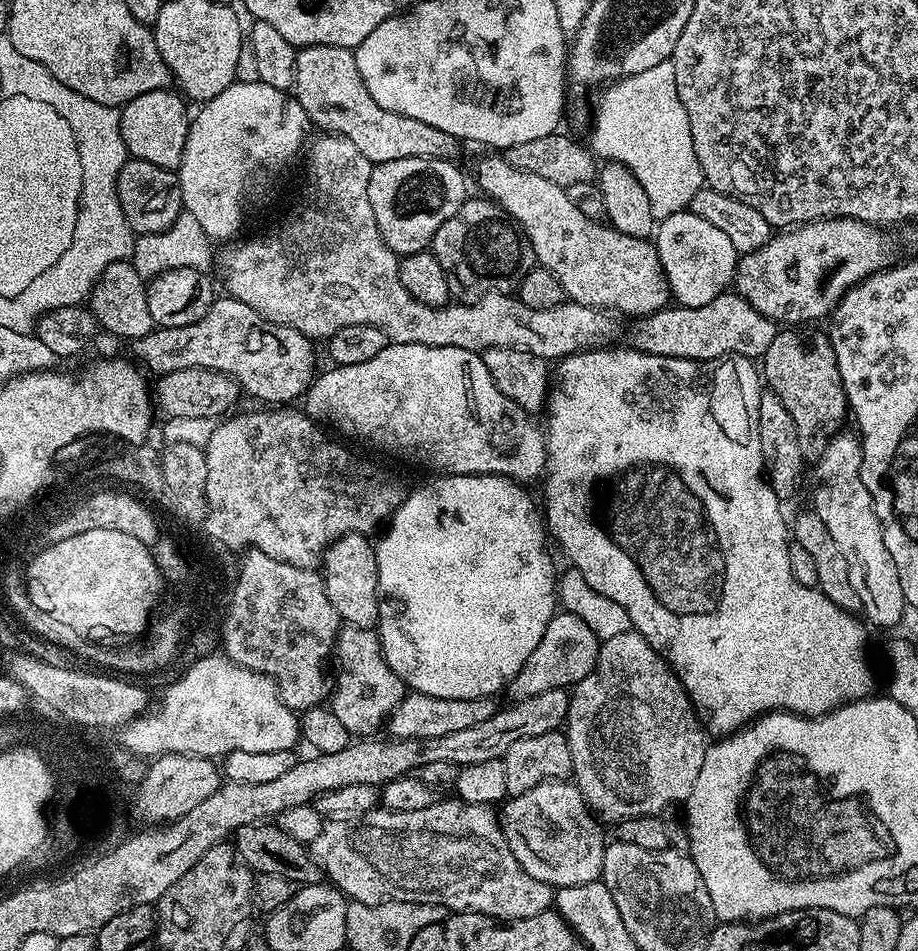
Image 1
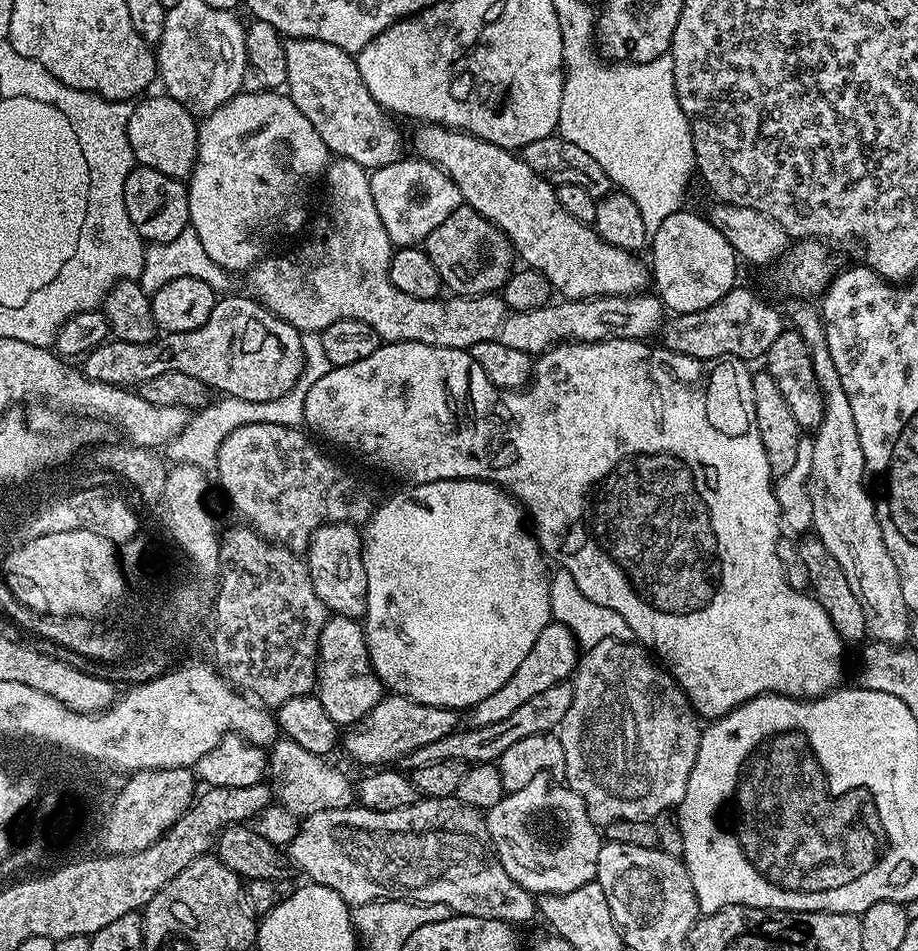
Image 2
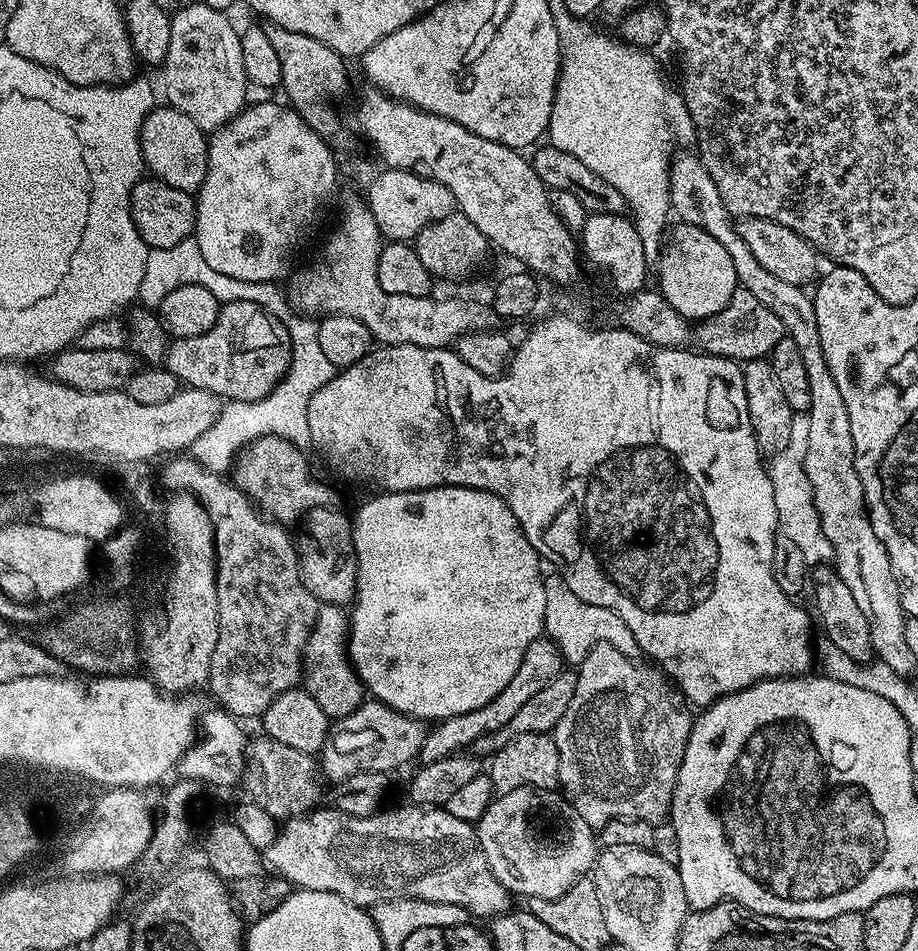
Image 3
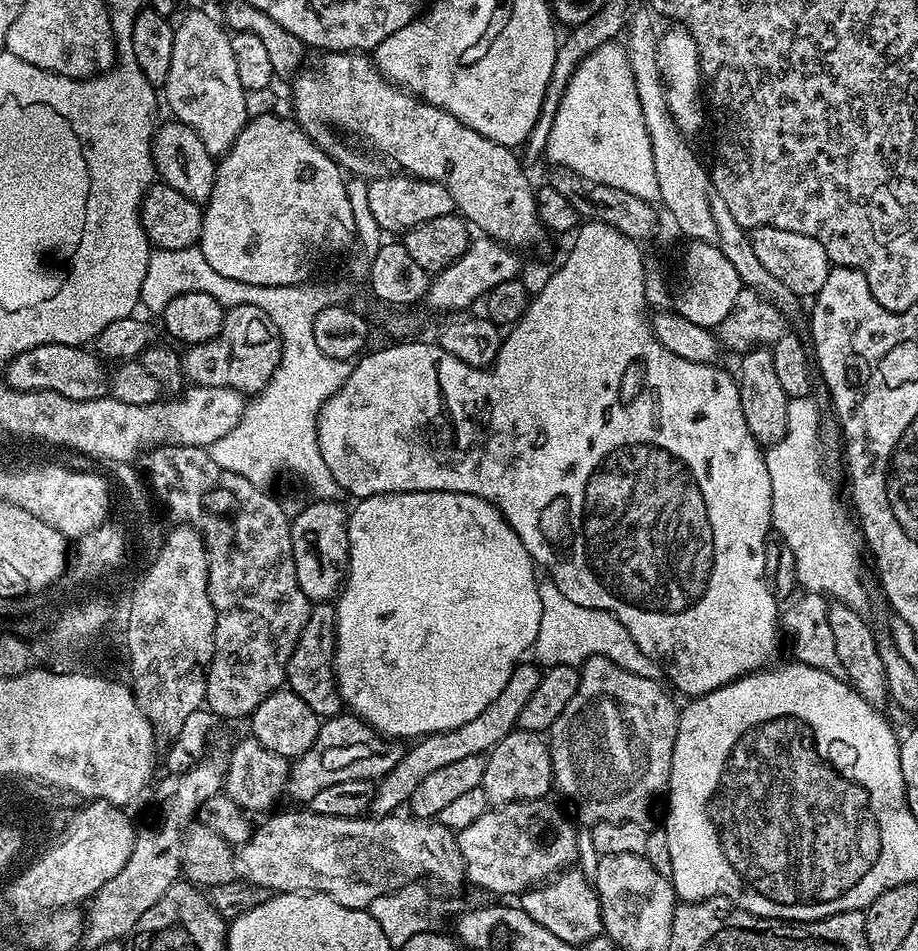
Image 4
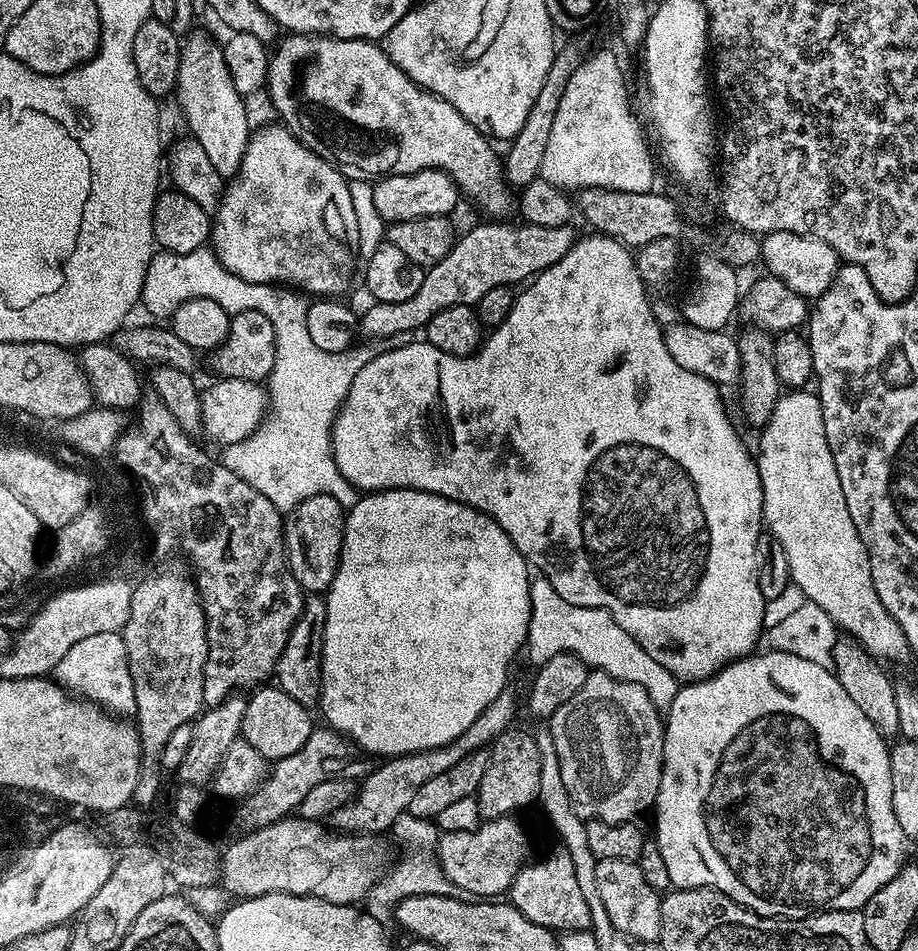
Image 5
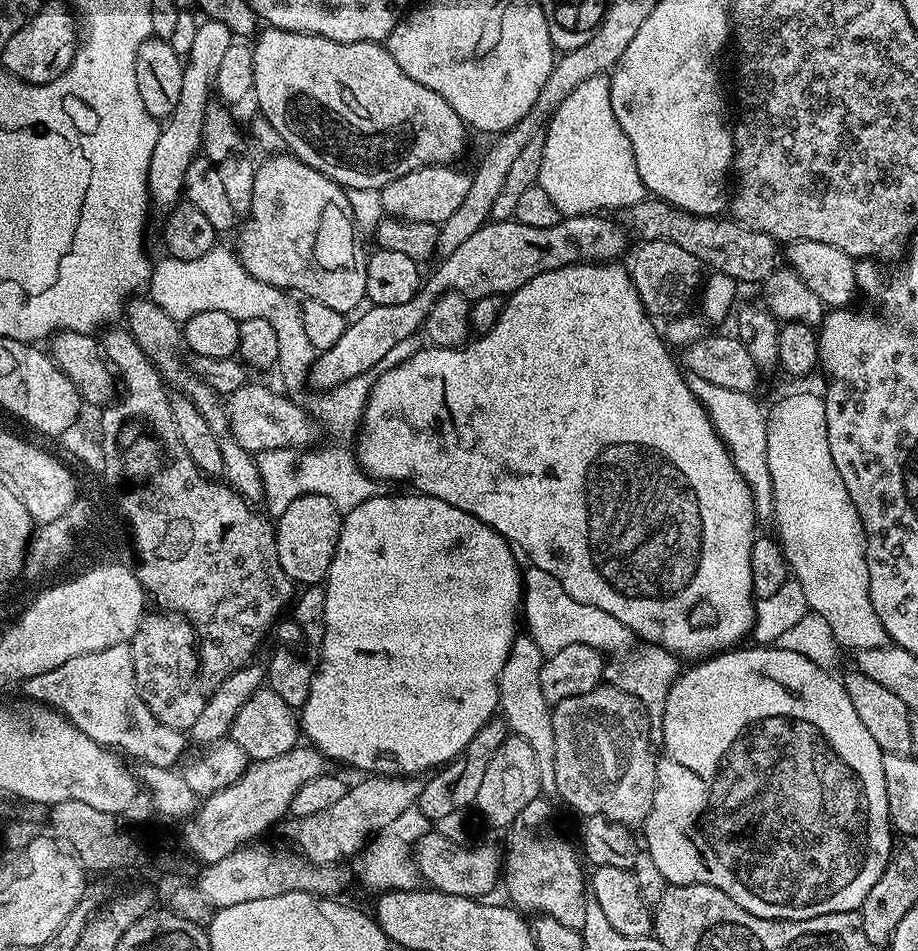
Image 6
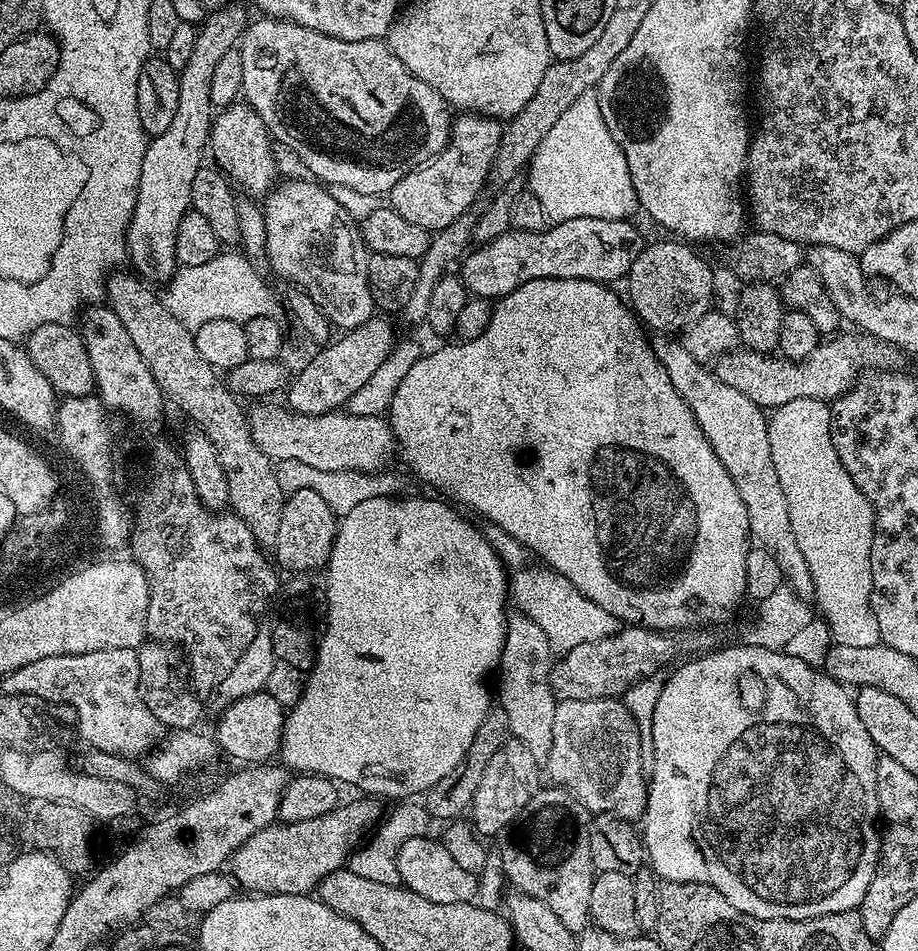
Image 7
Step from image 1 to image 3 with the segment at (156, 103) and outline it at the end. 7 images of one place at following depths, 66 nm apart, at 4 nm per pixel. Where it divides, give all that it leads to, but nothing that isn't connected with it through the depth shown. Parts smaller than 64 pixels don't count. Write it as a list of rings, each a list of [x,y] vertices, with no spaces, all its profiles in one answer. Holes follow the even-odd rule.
[[[156,106],[142,122],[140,142],[144,167],[155,179],[166,182],[166,186],[195,194],[206,178],[209,137],[182,110],[163,107]]]

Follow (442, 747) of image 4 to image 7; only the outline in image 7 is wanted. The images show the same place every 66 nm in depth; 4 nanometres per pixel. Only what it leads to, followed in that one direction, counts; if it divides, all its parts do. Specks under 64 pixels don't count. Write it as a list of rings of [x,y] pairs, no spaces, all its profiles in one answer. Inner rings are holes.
[[[359,798],[341,803],[322,818],[285,824],[277,822],[258,830],[237,850],[230,861],[230,875],[248,894],[303,896],[311,893],[331,872],[345,867],[353,852],[382,819],[381,801]]]

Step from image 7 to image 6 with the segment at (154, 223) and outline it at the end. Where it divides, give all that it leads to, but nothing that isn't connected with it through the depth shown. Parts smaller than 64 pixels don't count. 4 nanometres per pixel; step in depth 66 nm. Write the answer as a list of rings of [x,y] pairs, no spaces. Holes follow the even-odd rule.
[[[207,18],[199,21],[198,34],[194,34],[190,54],[184,60],[182,94],[178,94],[178,106],[174,106],[161,127],[150,157],[148,198],[155,207],[157,204],[163,210],[168,210],[173,204],[181,203],[186,170],[190,168],[190,162],[197,159],[204,142],[204,118],[210,107],[208,98],[213,95],[215,80],[218,78],[218,66],[232,43],[234,37],[230,26]]]

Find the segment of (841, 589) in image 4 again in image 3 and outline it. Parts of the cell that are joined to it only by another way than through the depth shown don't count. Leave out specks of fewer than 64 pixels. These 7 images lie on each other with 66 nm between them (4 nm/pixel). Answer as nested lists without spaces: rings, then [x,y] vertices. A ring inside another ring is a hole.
[[[796,414],[790,426],[790,442],[784,451],[773,455],[768,468],[768,477],[774,486],[774,510],[779,531],[790,542],[796,543],[802,550],[802,558],[809,566],[820,566],[833,559],[832,547],[822,530],[822,522],[812,497],[812,487],[804,473],[804,455],[806,454],[806,438],[810,434],[810,422],[807,415]]]

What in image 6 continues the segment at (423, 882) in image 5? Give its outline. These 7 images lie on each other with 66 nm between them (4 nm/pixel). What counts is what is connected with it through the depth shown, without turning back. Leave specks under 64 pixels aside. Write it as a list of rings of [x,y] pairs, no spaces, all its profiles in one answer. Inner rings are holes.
[[[418,806],[402,810],[399,818],[394,818],[386,830],[382,830],[371,840],[359,853],[356,863],[360,870],[360,880],[372,891],[372,894],[382,892],[409,892],[421,883],[420,871],[416,868],[414,849],[416,843],[424,837],[427,832],[433,831],[433,821],[422,814]]]

